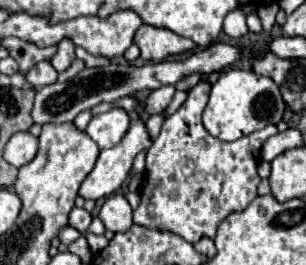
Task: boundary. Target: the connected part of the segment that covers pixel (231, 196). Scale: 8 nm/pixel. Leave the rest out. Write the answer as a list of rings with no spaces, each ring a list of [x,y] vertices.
[[[200,80],[188,94],[188,100],[164,120],[162,130],[158,138],[154,140],[152,148],[146,152],[146,186],[142,188],[142,200],[140,206],[134,210],[134,224],[152,228],[152,230],[168,230],[176,236],[182,236],[190,244],[196,244],[202,236],[214,239],[218,224],[232,212],[244,210],[256,196],[258,196],[258,160],[260,150],[264,142],[278,132],[274,124],[268,124],[266,128],[252,132],[244,138],[238,138],[234,142],[222,142],[208,134],[208,130],[202,124],[202,112],[208,102],[210,84],[206,80]]]

